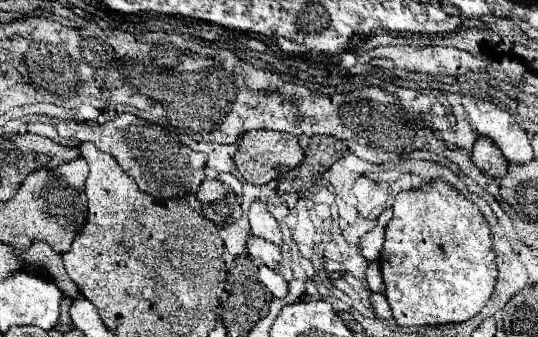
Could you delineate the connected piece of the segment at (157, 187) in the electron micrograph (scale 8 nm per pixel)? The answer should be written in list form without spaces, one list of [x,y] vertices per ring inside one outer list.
[[[121,113],[105,125],[59,123],[57,131],[65,139],[75,139],[79,143],[91,141],[99,151],[113,155],[115,161],[123,167],[123,171],[131,175],[143,191],[151,193],[157,199],[177,199],[185,195],[195,195],[205,179],[203,167],[207,161],[207,153],[193,151],[191,147],[183,145],[175,133],[147,119],[139,119],[133,113]]]

